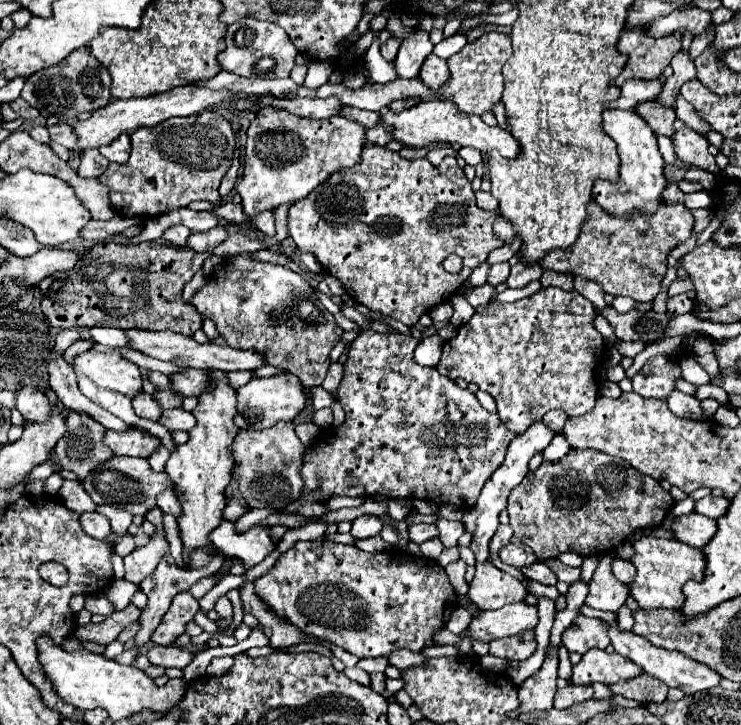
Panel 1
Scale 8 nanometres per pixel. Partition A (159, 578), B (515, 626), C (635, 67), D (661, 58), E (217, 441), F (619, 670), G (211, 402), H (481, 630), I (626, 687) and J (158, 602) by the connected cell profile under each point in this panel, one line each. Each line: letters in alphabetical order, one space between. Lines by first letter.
A J
B H
C D
E G
F
I

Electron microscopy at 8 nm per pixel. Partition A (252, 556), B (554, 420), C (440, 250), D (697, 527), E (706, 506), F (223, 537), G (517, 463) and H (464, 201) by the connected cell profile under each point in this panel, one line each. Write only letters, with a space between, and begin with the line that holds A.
A F
B
C H
D
E
G

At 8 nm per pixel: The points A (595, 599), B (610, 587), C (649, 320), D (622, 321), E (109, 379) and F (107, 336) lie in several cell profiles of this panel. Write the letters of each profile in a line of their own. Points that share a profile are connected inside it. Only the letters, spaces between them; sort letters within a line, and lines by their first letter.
A B
C D
E
F

